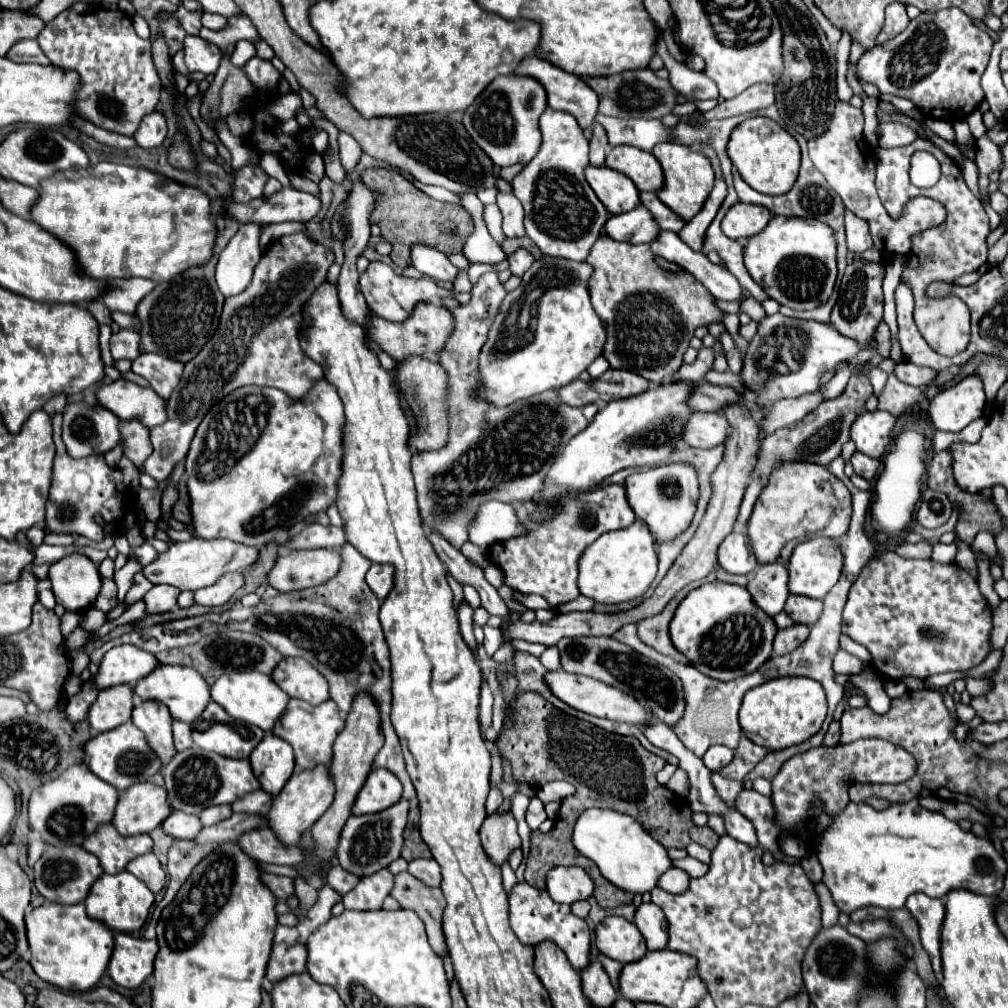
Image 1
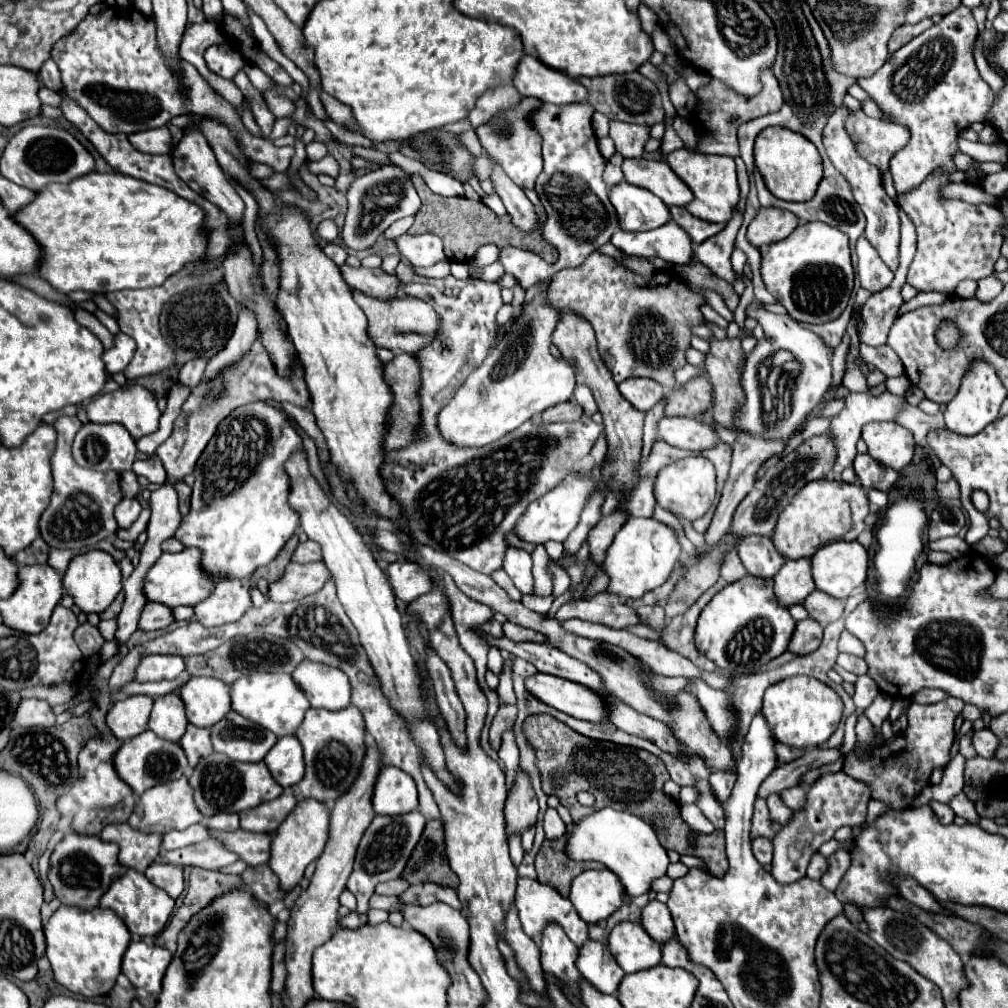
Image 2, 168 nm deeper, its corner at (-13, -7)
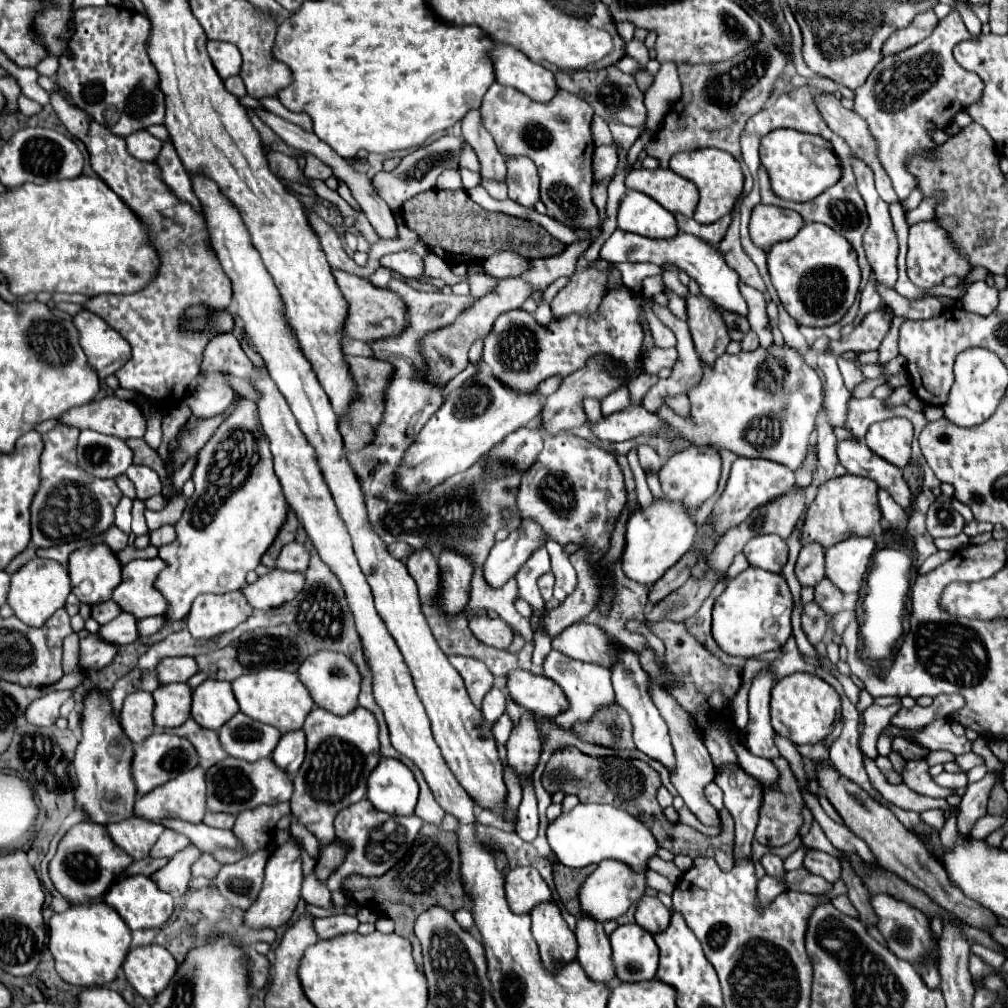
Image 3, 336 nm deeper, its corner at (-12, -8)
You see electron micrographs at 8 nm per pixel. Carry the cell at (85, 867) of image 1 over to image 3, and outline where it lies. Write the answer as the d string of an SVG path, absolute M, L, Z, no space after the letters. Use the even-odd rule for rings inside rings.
M91 820L79 822L67 830L63 840L59 842L55 858L49 862L49 876L55 888L71 902L71 904L85 904L101 900L103 894L113 884L117 872L123 872L133 858L119 848L111 836L107 836L105 826L95 824Z

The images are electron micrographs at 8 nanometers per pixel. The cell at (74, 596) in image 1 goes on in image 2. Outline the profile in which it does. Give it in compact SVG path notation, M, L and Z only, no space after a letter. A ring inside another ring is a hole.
M90 551L90 553L76 555L70 561L70 567L64 575L64 591L74 599L74 603L84 613L102 613L114 601L114 597L120 593L120 589L122 589L120 567L104 551Z

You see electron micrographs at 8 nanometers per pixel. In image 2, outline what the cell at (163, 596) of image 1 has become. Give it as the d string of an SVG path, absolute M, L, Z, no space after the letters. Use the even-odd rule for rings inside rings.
M148 603L140 615L138 627L142 631L154 631L154 629L166 629L174 621L172 607L164 603Z

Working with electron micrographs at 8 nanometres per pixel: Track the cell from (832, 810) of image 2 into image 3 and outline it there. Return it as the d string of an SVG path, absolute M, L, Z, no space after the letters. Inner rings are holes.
M763 876L763 878L759 880L759 884L757 884L757 900L759 900L759 904L765 908L765 906L769 906L769 904L775 900L775 896L779 896L783 890L785 890L785 882L775 882L775 878Z

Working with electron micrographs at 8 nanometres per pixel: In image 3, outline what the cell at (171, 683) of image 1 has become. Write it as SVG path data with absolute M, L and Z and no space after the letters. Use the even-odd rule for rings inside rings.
M205 680L193 690L191 718L205 728L219 730L229 718L239 712L231 684L221 680Z

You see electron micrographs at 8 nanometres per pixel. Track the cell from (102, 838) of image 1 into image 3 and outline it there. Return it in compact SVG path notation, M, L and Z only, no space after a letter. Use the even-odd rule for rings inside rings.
M133 816L123 822L109 824L107 832L113 838L113 842L121 846L129 856L133 856L135 860L141 860L149 856L149 850L161 836L163 826L157 822L149 822L139 816Z

